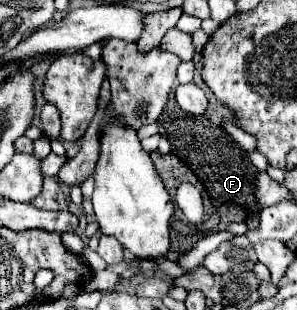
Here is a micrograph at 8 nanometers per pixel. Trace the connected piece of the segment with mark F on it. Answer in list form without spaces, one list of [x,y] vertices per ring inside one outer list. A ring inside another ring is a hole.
[[[173,97],[169,99],[169,103],[173,107],[159,115],[157,125],[159,125],[159,133],[167,137],[167,141],[171,143],[171,153],[163,157],[163,161],[155,161],[155,167],[161,173],[165,189],[169,191],[171,199],[181,183],[195,185],[203,195],[205,215],[209,217],[217,213],[221,217],[221,223],[213,231],[221,231],[231,221],[237,223],[247,221],[253,213],[259,213],[259,209],[255,209],[257,205],[255,175],[259,171],[251,163],[247,151],[223,127],[215,125],[211,119],[207,117],[195,119],[183,113],[179,107],[175,107],[177,103]]]

